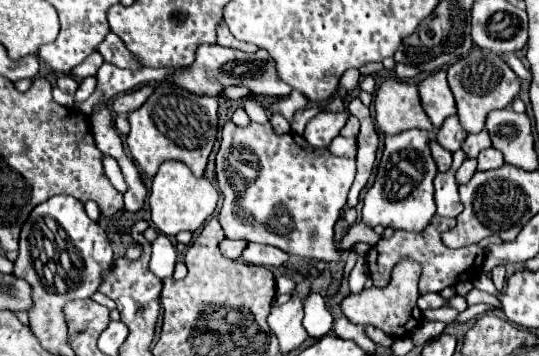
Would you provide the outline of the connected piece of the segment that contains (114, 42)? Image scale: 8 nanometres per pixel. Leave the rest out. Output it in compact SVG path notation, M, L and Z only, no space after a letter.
M113 32L107 34L107 38L103 40L103 44L99 44L97 50L105 58L105 62L111 62L119 68L129 68L129 70L141 70L143 68L143 64L139 60L135 60L135 56L127 50L123 40Z

